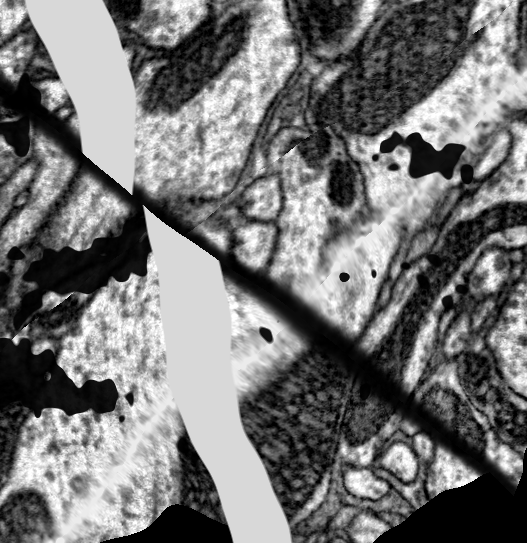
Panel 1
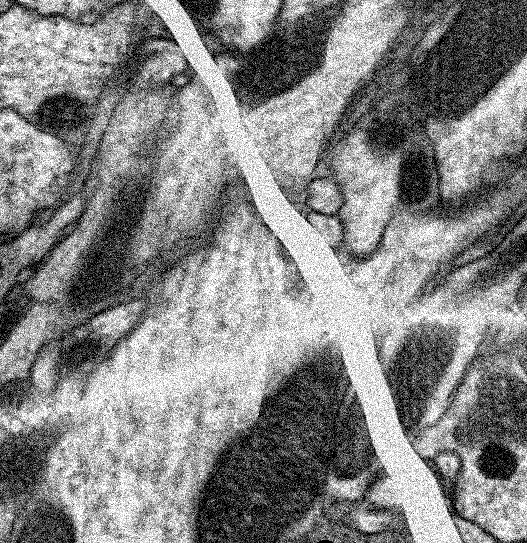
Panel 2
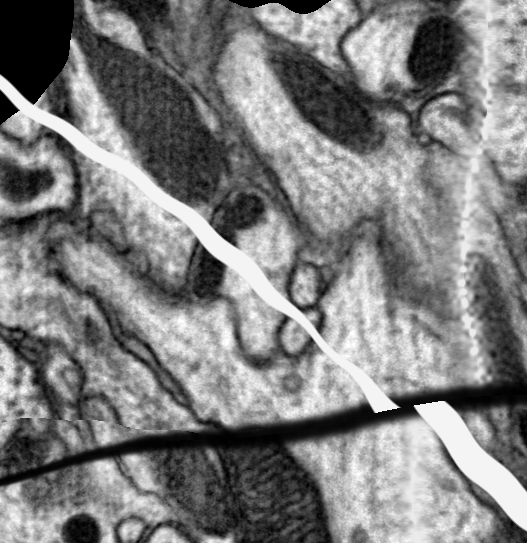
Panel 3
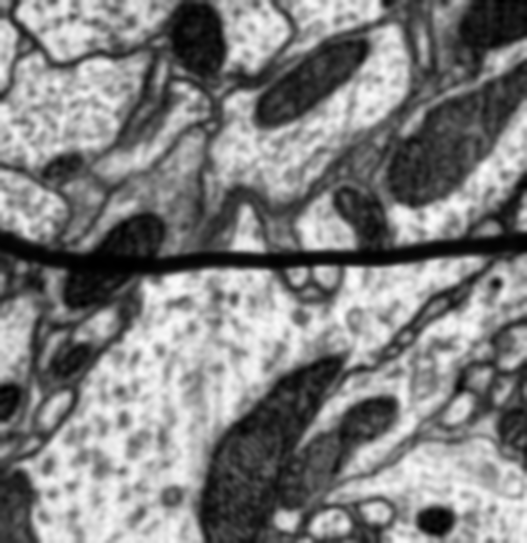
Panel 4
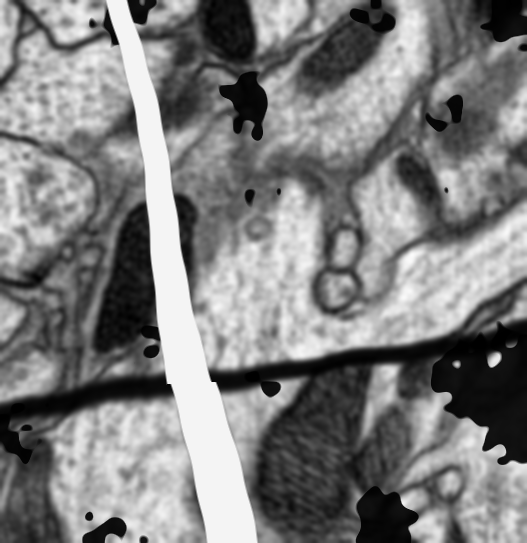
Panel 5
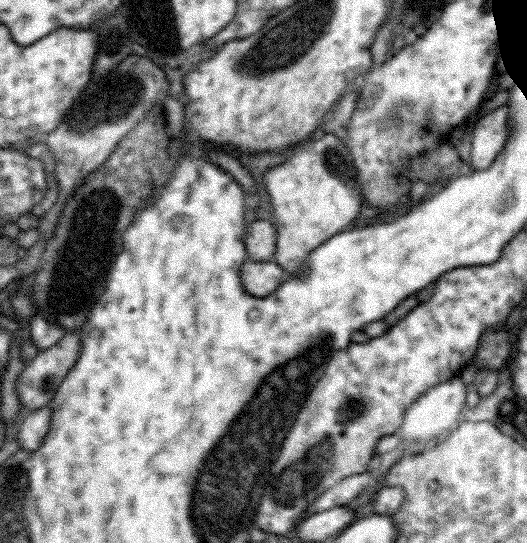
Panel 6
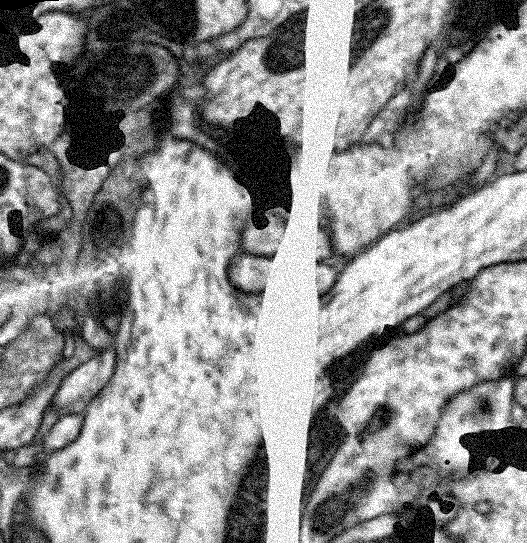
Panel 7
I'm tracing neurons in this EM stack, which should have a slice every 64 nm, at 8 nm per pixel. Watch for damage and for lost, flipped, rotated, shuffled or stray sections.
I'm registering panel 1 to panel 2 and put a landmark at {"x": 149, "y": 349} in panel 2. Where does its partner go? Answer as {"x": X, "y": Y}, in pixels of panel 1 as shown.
{"x": 108, "y": 307}

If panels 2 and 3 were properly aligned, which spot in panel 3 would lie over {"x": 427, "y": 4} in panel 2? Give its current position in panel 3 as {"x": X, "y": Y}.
{"x": 220, "y": 88}

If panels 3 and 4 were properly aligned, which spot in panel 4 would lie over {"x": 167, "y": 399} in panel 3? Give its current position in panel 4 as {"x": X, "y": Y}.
{"x": 407, "y": 352}

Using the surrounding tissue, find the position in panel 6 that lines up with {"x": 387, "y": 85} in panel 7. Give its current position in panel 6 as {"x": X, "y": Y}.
{"x": 343, "y": 70}

